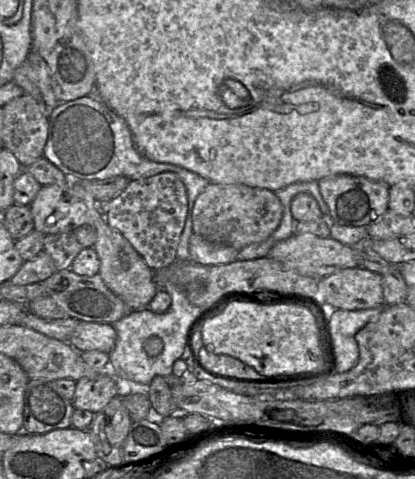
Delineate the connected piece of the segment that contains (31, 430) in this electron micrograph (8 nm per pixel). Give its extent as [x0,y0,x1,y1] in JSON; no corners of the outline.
[22,379,74,435]

